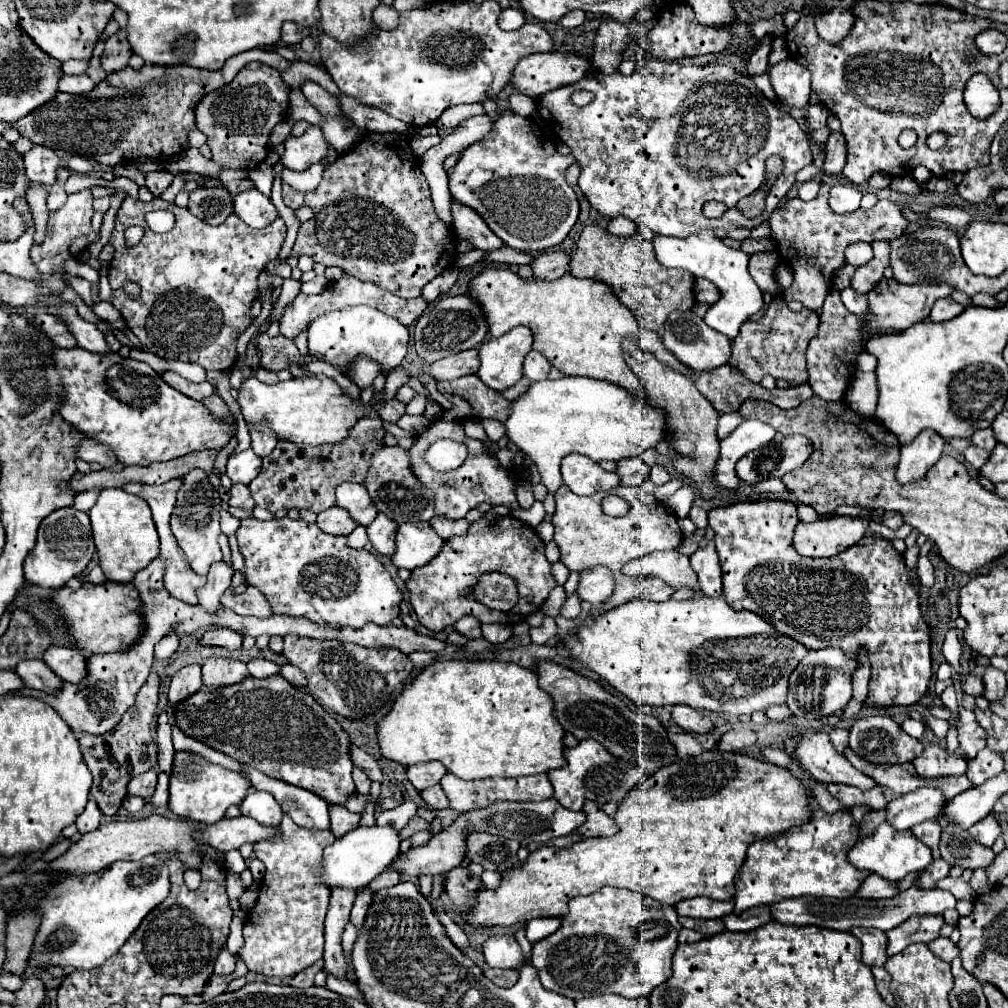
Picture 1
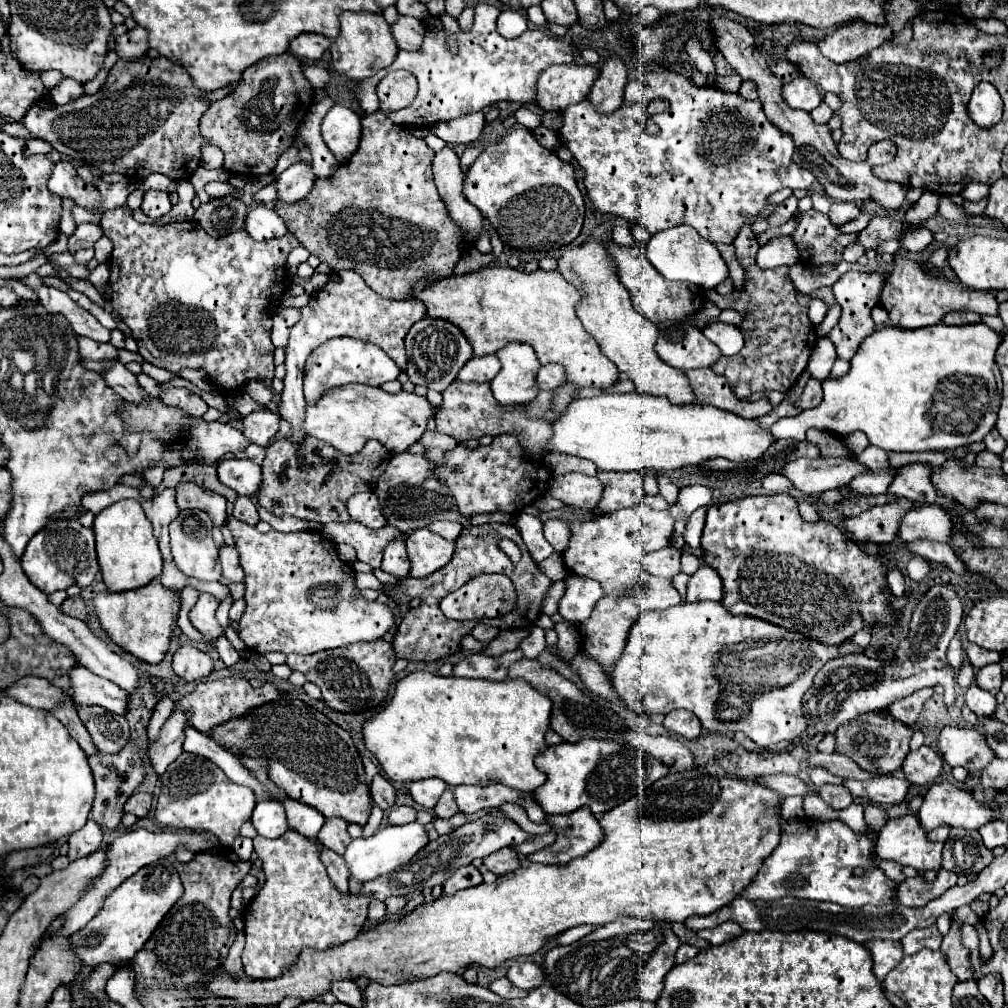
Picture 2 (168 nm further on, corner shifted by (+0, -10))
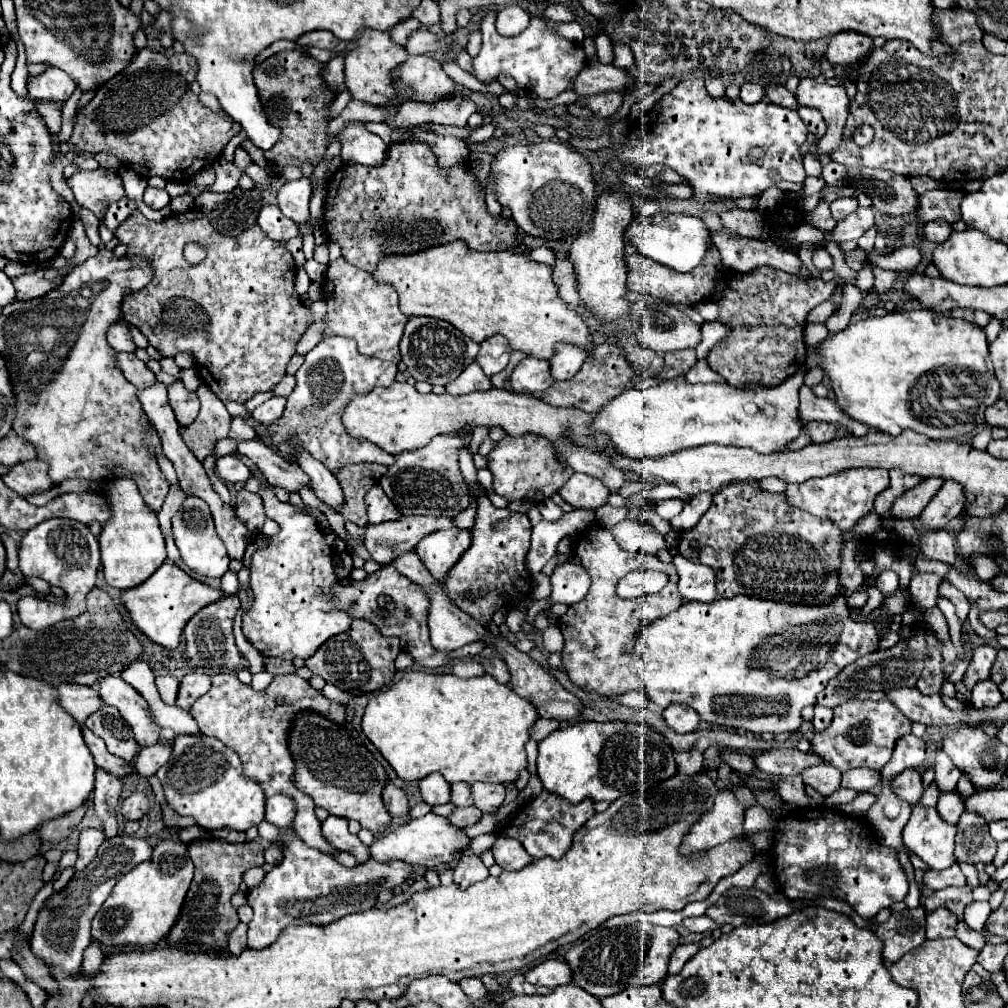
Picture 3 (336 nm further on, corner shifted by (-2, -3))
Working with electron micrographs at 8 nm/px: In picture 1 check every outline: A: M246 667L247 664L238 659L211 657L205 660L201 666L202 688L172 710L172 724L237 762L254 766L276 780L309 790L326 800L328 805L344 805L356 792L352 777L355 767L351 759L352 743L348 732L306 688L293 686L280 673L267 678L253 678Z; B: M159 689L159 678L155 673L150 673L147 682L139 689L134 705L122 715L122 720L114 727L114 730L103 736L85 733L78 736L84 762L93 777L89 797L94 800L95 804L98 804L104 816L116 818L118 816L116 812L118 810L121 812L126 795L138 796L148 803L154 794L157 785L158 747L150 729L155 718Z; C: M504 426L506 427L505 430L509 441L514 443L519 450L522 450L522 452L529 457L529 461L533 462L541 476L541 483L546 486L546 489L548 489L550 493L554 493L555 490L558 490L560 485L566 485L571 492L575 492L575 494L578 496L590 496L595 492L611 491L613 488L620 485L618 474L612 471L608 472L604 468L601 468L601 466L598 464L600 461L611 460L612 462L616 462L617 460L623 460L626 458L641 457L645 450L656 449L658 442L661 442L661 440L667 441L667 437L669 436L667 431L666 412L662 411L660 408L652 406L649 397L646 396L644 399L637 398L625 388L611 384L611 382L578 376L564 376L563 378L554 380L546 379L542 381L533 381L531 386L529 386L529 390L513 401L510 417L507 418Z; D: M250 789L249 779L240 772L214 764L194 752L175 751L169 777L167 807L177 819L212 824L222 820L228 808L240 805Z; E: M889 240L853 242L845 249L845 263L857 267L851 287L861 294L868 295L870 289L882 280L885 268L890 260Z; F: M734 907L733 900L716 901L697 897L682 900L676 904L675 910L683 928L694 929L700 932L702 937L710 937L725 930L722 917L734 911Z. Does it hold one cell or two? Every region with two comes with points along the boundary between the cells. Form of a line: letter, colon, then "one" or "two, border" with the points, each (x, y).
A: two, border (250, 677), (246, 677), (238, 683), (220, 688), (210, 688), (202, 685)
B: two, border (155, 768), (151, 767), (147, 771), (134, 775), (126, 784), (127, 794)
C: two, border (597, 463), (585, 454), (569, 453), (559, 466), (563, 484)
D: one
E: two, border (871, 243), (872, 255), (868, 261), (857, 267)
F: two, border (679, 916), (704, 919), (719, 917), (721, 919)

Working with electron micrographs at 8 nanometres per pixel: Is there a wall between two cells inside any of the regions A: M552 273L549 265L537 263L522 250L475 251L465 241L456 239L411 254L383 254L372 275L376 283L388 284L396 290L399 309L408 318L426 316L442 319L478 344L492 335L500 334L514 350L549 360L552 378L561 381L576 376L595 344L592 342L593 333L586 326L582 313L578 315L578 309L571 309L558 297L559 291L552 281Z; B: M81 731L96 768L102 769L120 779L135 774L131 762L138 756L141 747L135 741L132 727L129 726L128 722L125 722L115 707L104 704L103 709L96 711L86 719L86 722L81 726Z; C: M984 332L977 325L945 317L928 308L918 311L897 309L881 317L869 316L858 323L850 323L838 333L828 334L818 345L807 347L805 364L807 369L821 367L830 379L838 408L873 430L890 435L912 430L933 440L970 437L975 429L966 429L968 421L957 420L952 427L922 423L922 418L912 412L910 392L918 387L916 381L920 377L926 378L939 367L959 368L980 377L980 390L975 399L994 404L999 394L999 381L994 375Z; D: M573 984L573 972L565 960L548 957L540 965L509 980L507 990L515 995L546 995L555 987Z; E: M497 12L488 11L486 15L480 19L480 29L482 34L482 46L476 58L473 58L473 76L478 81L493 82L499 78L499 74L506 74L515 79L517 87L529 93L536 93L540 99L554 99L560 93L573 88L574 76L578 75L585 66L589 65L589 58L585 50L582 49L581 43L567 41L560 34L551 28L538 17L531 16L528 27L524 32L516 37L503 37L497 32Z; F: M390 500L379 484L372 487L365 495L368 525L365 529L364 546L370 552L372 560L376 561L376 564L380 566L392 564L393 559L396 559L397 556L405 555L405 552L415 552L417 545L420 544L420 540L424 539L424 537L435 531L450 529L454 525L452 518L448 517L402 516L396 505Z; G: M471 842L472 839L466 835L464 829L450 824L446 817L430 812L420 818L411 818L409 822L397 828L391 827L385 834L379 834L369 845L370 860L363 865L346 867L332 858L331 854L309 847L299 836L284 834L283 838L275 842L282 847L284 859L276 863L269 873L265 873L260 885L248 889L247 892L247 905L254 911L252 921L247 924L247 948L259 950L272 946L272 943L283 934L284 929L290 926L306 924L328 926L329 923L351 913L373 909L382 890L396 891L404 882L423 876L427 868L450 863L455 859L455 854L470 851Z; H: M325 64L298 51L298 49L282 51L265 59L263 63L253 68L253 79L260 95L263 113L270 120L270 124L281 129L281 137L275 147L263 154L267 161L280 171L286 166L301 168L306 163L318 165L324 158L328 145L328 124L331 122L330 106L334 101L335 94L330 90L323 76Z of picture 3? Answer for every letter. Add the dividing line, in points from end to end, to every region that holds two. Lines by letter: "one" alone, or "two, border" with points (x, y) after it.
A: two, border (588, 354), (577, 345), (561, 341), (554, 348), (554, 353), (549, 360)
B: two, border (83, 726), (87, 726), (101, 738), (110, 752), (130, 763)
C: one
D: two, border (524, 975), (529, 982), (546, 986), (552, 990)
E: one
F: two, border (402, 517), (376, 524), (368, 524)
G: two, border (370, 858), (375, 858), (378, 861), (398, 859), (426, 868)
H: one

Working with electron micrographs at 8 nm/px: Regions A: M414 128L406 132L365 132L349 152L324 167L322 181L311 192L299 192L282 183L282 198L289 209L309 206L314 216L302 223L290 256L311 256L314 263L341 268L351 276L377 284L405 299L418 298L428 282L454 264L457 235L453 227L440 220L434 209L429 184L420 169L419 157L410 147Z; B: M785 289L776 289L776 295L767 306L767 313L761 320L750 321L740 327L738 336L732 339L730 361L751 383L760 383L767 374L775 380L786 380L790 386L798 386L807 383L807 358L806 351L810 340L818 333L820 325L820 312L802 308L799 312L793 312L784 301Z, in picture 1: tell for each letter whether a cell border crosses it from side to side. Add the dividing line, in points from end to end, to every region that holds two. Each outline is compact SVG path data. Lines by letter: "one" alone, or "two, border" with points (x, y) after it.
A: one
B: one

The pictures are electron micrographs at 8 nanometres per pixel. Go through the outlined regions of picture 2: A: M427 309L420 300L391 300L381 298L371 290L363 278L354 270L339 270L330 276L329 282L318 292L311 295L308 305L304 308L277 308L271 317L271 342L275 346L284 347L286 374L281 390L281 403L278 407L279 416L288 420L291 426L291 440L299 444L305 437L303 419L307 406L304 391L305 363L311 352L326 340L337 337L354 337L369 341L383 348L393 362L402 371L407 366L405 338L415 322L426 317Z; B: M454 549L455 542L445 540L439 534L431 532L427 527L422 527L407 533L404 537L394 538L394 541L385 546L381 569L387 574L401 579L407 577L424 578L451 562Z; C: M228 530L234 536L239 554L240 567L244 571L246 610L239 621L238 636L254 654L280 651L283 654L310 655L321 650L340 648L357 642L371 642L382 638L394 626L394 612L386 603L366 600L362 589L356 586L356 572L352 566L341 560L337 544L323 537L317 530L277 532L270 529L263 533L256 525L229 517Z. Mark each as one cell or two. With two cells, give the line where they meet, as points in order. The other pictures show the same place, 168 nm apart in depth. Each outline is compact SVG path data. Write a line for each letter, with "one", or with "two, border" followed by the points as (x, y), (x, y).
A: two, border (300, 309), (299, 318), (289, 328), (285, 346)
B: two, border (404, 537), (409, 562), (409, 576)
C: one

